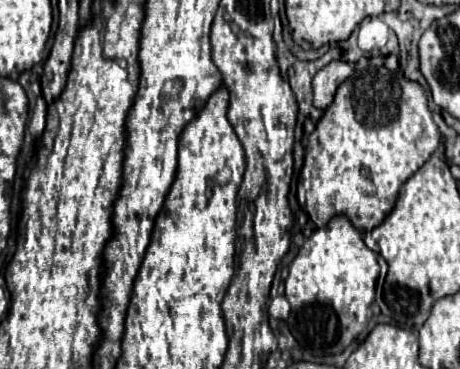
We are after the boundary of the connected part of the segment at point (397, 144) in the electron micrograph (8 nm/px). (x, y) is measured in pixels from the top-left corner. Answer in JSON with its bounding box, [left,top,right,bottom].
[297,61,441,231]

